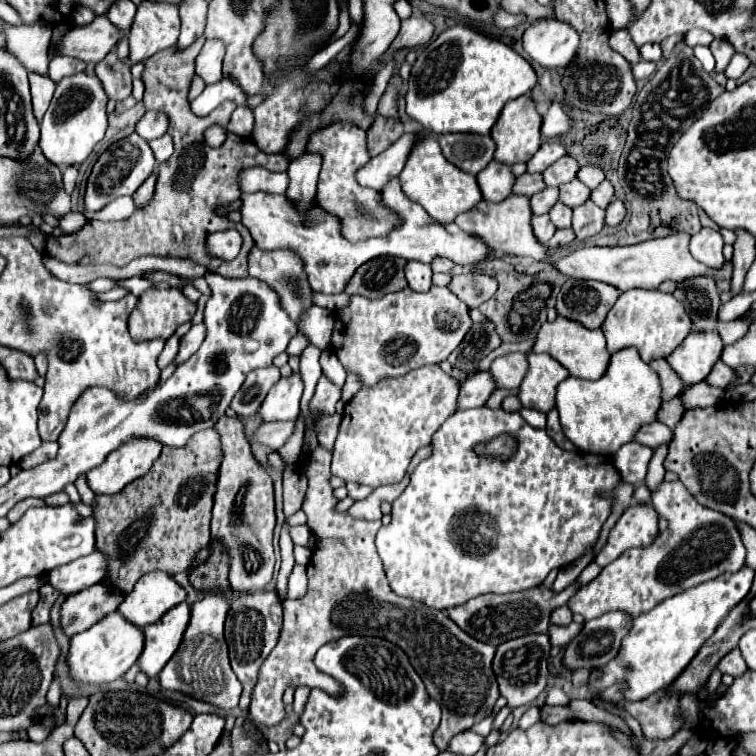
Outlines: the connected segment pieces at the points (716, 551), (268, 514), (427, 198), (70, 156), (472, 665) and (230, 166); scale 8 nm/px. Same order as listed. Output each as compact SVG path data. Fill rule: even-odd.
M662 482L652 492L656 512L670 522L666 532L660 532L648 548L626 550L620 558L608 564L592 582L582 586L570 600L568 608L582 614L584 620L598 618L610 610L624 610L632 618L652 610L656 604L674 596L676 590L698 586L722 572L736 572L744 566L746 548L730 516L722 516L694 500L686 486L676 482Z
M222 416L214 426L222 438L224 460L218 474L218 488L212 510L212 542L220 542L230 556L228 582L232 590L262 590L274 572L272 530L276 524L274 514L274 482L266 468L254 458L246 430L238 416Z
M426 134L414 148L414 152L408 156L406 168L402 170L402 174L398 176L404 194L422 204L422 208L426 208L426 212L442 222L442 224L450 224L454 222L454 218L462 212L472 210L480 200L482 200L482 192L478 188L476 176L468 174L460 168L456 168L454 164L450 164L440 150L438 140L432 134Z
M94 74L68 76L58 82L54 98L48 112L40 122L40 150L56 166L78 166L82 164L94 146L104 138L108 120L106 120L106 102L108 96Z
M320 444L310 454L310 466L306 472L308 492L302 510L308 516L310 532L318 538L318 548L308 564L308 594L300 600L284 602L282 634L274 652L270 652L258 672L246 730L254 730L254 724L274 726L284 718L282 694L288 686L310 686L320 688L330 696L340 696L342 686L314 666L316 650L342 636L378 636L406 652L414 670L422 676L426 690L440 704L442 722L434 732L434 744L444 752L452 736L470 730L492 712L494 702L500 696L492 672L496 648L468 636L444 612L410 598L400 598L390 590L374 544L382 522L358 520L348 512L336 510L338 498L330 486L330 460L332 452Z
M196 40L186 52L174 52L174 48L168 48L166 52L158 52L158 56L152 56L146 60L146 70L142 74L142 80L146 84L144 92L144 104L148 110L166 112L170 116L170 128L168 134L174 138L174 154L170 160L158 166L158 182L154 198L148 206L138 208L128 220L124 222L86 222L86 226L76 234L66 236L50 236L50 256L58 256L66 264L114 264L124 266L132 262L134 258L146 256L146 254L160 254L160 256L190 256L194 260L202 260L206 268L214 274L226 276L226 278L246 278L248 276L248 254L254 246L254 240L250 240L250 232L246 232L244 226L232 226L226 216L218 216L214 212L216 204L232 202L240 198L240 184L238 176L242 170L250 166L262 166L270 172L286 172L288 170L288 158L282 154L266 154L258 150L250 138L228 134L226 142L220 148L212 148L204 142L204 130L212 124L226 126L230 122L232 112L236 110L236 102L224 102L220 104L212 114L206 118L198 118L190 110L188 102L188 90L192 82L192 70L194 60L200 52L204 40ZM236 228L244 244L236 260L224 262L224 260L210 260L206 256L206 238L212 232L230 230Z

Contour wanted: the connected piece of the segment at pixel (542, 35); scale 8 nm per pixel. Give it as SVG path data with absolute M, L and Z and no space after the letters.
M540 18L526 28L524 50L546 68L566 68L578 50L578 32L556 18Z

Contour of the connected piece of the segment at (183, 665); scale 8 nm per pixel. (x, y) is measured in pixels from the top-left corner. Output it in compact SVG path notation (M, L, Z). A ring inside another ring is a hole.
M218 592L206 594L200 602L192 604L192 618L182 638L182 648L168 660L160 672L160 684L168 690L178 690L198 700L216 704L222 710L232 710L238 706L242 686L230 668L228 648L224 640L224 620L230 610L230 598Z

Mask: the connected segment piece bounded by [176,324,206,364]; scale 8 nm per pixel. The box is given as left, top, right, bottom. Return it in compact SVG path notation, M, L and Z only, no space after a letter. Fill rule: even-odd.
M194 324L186 336L182 336L180 340L180 350L178 350L178 364L182 364L182 360L188 360L202 344L202 340L206 338L206 326L204 324Z

